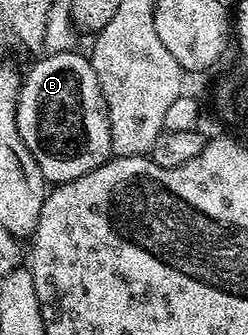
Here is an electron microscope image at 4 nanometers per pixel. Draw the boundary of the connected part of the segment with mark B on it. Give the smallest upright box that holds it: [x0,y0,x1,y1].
[16,51,112,182]

